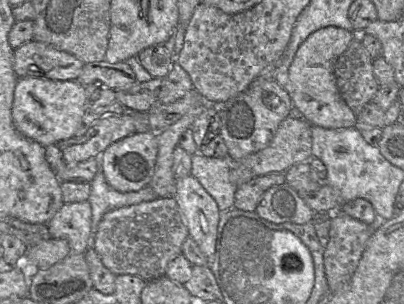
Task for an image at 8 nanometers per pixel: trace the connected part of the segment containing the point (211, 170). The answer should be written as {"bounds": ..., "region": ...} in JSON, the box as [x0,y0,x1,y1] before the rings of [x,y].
{"bounds":[191,152,237,212],"region":[[[199,152],[191,156],[191,173],[214,198],[221,212],[234,208],[237,186],[230,179],[231,160],[209,158]]]}

